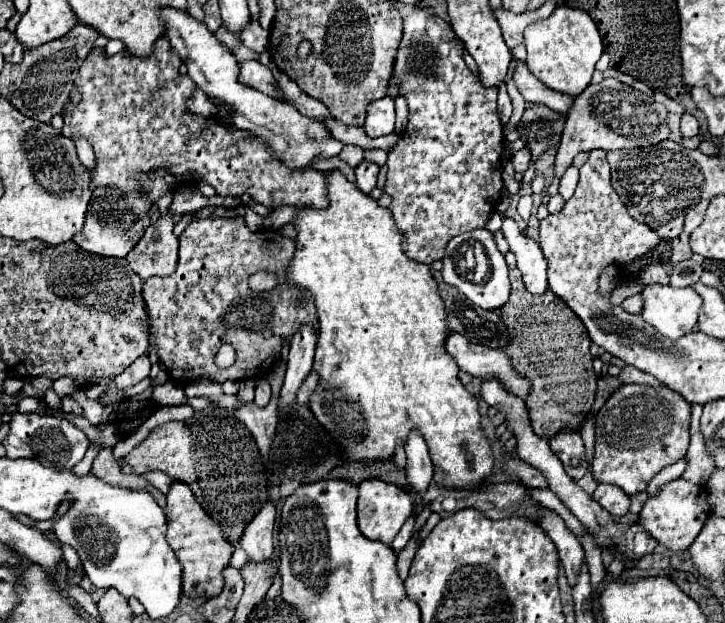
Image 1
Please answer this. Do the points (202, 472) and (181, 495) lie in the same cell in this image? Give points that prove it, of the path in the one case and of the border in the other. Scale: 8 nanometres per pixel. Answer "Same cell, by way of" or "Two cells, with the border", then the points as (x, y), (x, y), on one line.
Two cells, with the border (174, 480), (182, 481), (191, 488), (201, 507), (215, 521), (219, 522), (229, 543), (235, 546)

